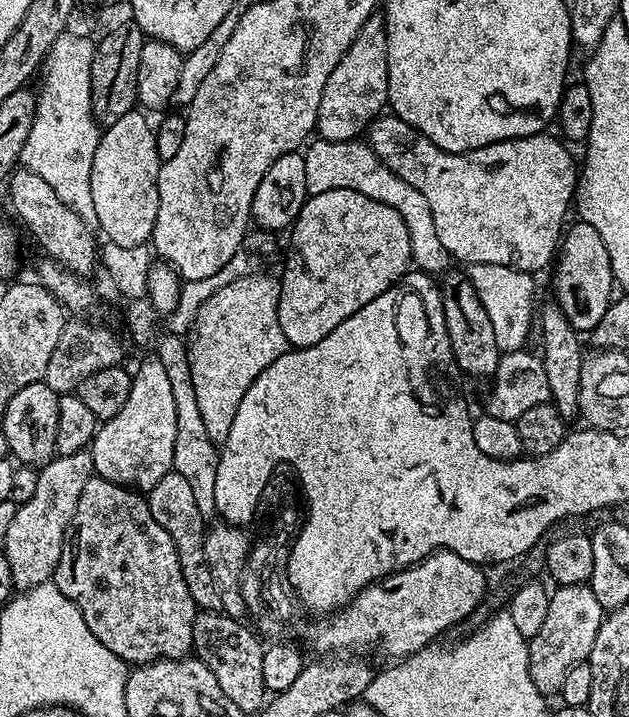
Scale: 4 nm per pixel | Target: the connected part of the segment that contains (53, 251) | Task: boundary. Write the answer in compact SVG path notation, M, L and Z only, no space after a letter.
M17 170L7 181L8 200L16 211L16 216L28 227L28 232L40 243L43 255L56 261L66 270L88 278L91 272L98 268L98 243L92 237L89 221L84 220L38 174L27 170Z

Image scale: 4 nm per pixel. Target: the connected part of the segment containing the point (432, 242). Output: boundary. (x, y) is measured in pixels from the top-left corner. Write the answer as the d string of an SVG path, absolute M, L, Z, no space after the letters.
M316 138L303 149L302 155L306 162L306 190L309 196L326 194L326 190L354 190L358 194L366 194L366 198L374 198L374 202L382 202L398 210L410 234L412 264L419 271L429 274L444 274L449 271L450 257L446 246L442 246L442 241L438 239L434 214L430 214L430 202L426 202L426 198L422 198L422 194L418 194L418 190L414 190L410 182L402 182L402 178L398 178L394 170L387 168L380 161L378 153L363 139L330 142Z

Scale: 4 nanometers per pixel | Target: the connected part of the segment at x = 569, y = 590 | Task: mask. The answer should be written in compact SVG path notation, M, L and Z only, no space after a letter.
M562 584L549 595L549 606L546 618L543 619L542 628L528 640L528 665L530 666L530 678L534 680L534 686L545 694L559 694L562 690L562 681L566 674L574 670L574 666L587 661L590 650L594 646L594 638L600 629L600 623L604 621L606 611L594 598L594 592L588 584Z

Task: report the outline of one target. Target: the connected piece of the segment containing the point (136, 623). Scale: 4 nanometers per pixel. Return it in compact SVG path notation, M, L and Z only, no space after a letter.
M94 474L82 486L82 498L78 498L78 510L64 537L64 549L56 567L54 583L70 602L82 610L90 634L129 666L150 664L153 660L183 660L192 652L194 618L198 611L190 590L186 590L186 578L182 578L182 566L178 562L178 550L170 542L170 534L154 522L147 499L139 491L114 481L104 480Z

